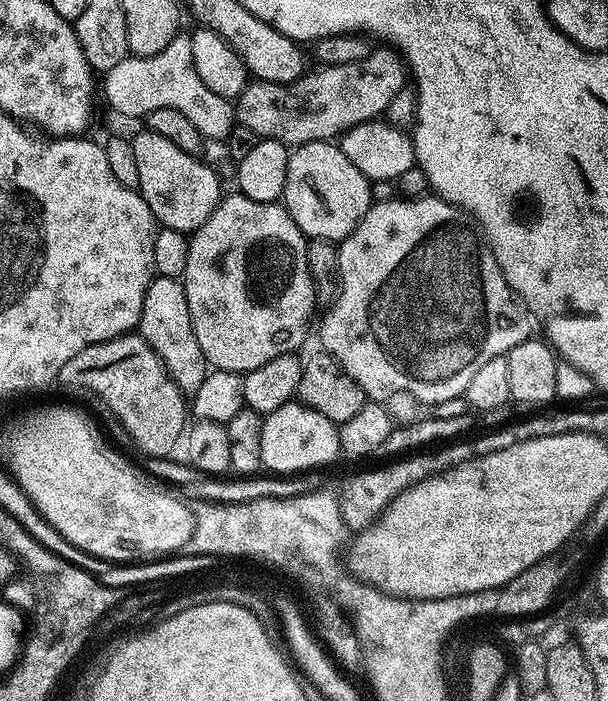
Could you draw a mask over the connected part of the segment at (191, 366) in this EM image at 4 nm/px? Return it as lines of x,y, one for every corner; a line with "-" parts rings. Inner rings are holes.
162,275
152,279
142,302
138,332
164,363
168,377
179,386
185,397
192,398
207,378
210,365
202,354
202,346
198,346
198,338
194,338
194,326
190,318
190,306
186,302
183,279

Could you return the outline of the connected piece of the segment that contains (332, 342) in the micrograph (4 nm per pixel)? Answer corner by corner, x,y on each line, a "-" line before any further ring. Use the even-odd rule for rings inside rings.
435,194
427,195
421,200
397,198
381,204
373,203
358,222
356,229
338,244
340,254
338,291
331,301
332,309
325,314
324,321
320,324
320,344
324,347
321,349
327,355
333,356
340,363
340,369
346,374
350,374
350,378
354,378
354,382
358,382
358,386
362,386
365,397
369,401
388,402
391,396
405,392
406,395
413,396
414,399
421,400
424,404
439,406
447,400
463,397
467,393
476,371
482,366
486,366
486,362
490,362
490,358
507,356
509,350
518,346
518,342
529,339
533,335
533,321
530,319
528,309
524,307
506,282
492,249
488,247
468,213
463,208
456,208
454,205
448,204

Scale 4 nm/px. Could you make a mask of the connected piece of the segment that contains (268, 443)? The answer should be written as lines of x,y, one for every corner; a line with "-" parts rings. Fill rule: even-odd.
293,402
278,406
278,410
264,416
262,426
262,458
261,465
272,472
304,472
307,468
320,468
323,464
332,464
336,456
341,455
339,442
340,429
337,424
330,422
326,414
318,414
318,410
310,410
305,404

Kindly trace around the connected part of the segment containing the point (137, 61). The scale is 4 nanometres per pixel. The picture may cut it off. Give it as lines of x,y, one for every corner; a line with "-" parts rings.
178,34
162,50
153,56
128,55
118,66
102,76
102,96
120,116
140,116
147,118
154,110
178,110
186,114
194,126
202,133
205,141
227,141
234,125
237,123
233,101
218,98
214,90
206,87
206,82
198,78
194,70
194,54
190,54
190,39

